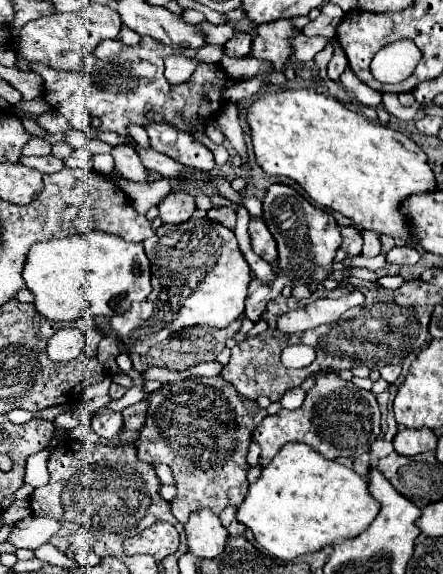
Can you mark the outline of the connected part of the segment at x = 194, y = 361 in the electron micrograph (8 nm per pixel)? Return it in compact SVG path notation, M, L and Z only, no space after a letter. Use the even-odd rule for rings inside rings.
M243 313L236 321L232 322L229 327L224 329L199 325L178 331L178 335L170 335L170 339L164 339L160 345L154 345L146 355L130 355L130 359L132 359L132 363L134 363L134 369L136 369L138 373L146 371L148 367L166 367L166 369L170 369L170 371L184 371L184 369L196 367L198 363L213 361L216 359L216 355L225 348L225 343L228 339L228 328L229 339L233 339L245 317L246 315Z

